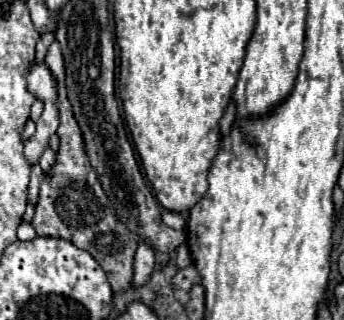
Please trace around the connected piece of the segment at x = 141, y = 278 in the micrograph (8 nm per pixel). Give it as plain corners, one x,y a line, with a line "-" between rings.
141,240
139,248
137,248
137,254
135,254
135,278
133,278
133,284
135,286
145,284
149,280
151,272
153,272
153,266
155,266
155,250
151,248
151,244
147,240

